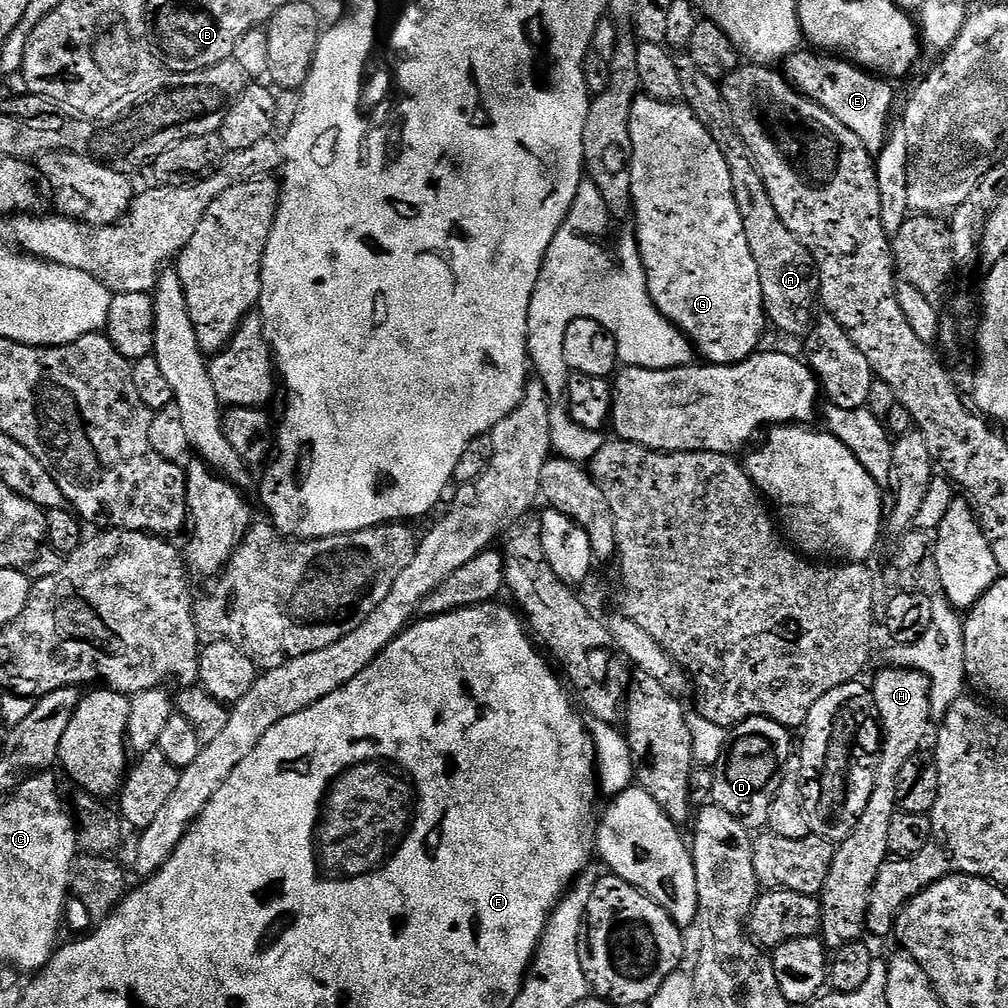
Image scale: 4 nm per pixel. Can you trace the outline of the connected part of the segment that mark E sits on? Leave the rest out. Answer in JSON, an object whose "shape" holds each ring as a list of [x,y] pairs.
{"shape":[[[797,50],[783,61],[782,72],[789,84],[808,100],[813,100],[822,110],[834,114],[848,132],[853,132],[858,139],[869,149],[875,150],[884,140],[884,131],[888,126],[888,111],[892,108],[892,92],[883,84],[883,79],[877,78],[873,73],[856,67],[855,64],[831,54],[821,54],[816,50]]]}

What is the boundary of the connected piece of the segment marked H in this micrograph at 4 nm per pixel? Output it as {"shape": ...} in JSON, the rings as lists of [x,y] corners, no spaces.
{"shape":[[[888,666],[885,672],[877,674],[876,681],[870,684],[870,691],[882,733],[880,754],[876,761],[876,784],[860,821],[847,838],[839,841],[824,890],[818,897],[822,940],[832,950],[859,941],[863,937],[860,935],[865,935],[872,887],[878,878],[878,870],[890,856],[890,822],[898,811],[894,794],[898,770],[902,770],[908,759],[921,751],[920,743],[928,732],[928,716],[933,715],[930,685],[923,672],[903,666]]]}

